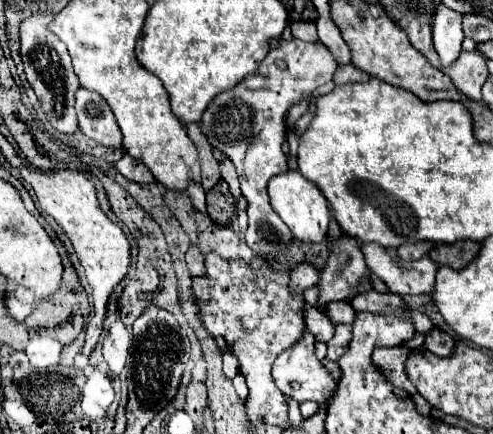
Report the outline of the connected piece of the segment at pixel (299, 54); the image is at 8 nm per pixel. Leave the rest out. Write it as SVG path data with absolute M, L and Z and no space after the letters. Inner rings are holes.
M299 39L283 41L279 49L269 51L265 61L257 69L257 75L249 75L249 79L241 81L237 87L233 87L233 91L217 95L217 99L213 99L213 103L207 107L199 123L209 143L223 151L237 167L241 193L247 199L249 215L245 243L255 251L257 257L263 257L267 261L271 253L285 251L293 243L289 227L285 227L285 223L281 223L281 219L273 215L273 207L269 207L267 197L267 181L287 169L287 157L281 151L287 131L287 111L301 99L311 97L317 87L329 83L335 69L337 63L325 45L305 43ZM239 105L245 105L247 113L241 113Z

